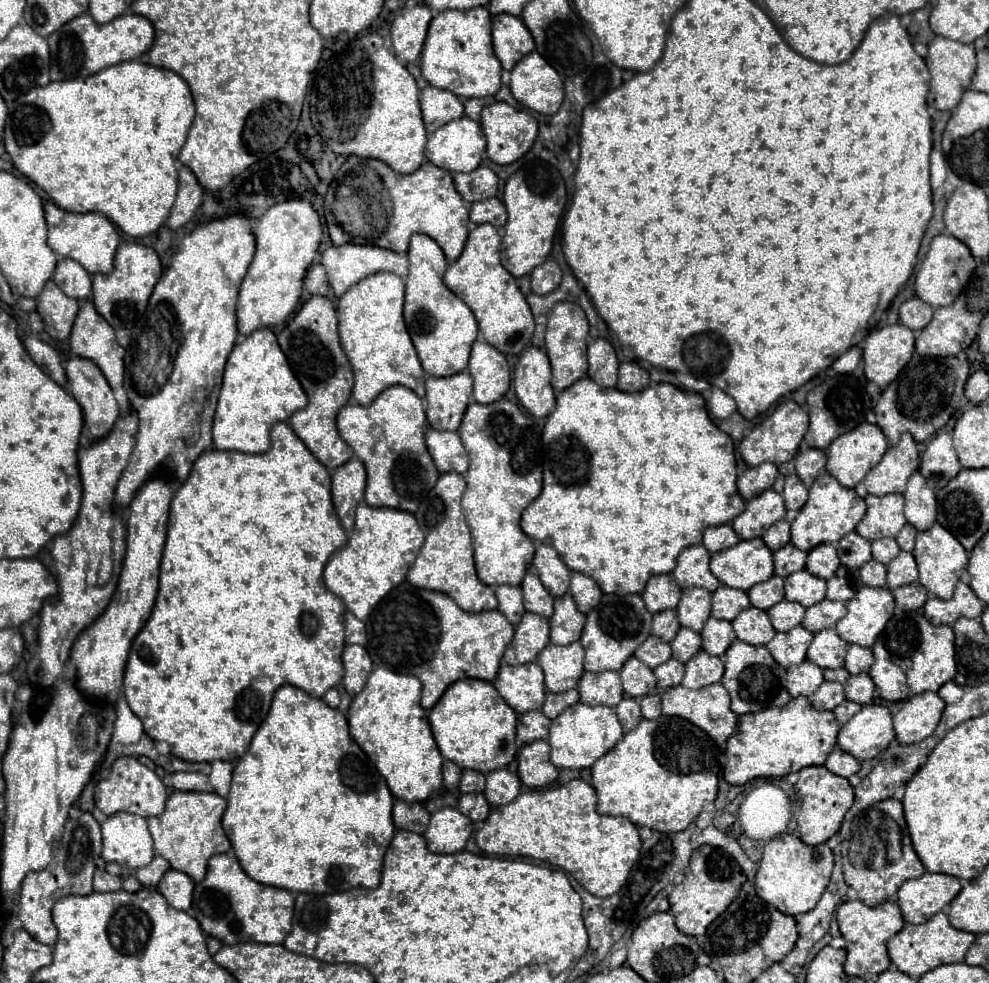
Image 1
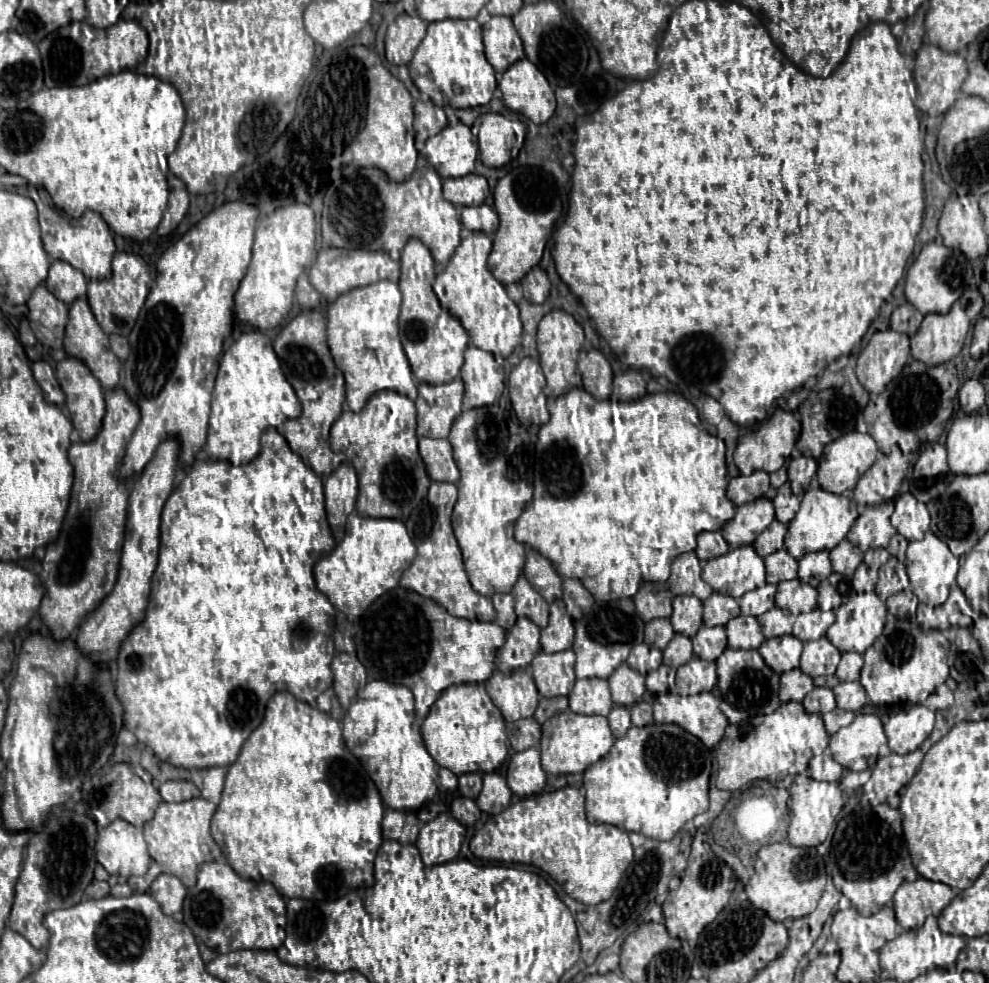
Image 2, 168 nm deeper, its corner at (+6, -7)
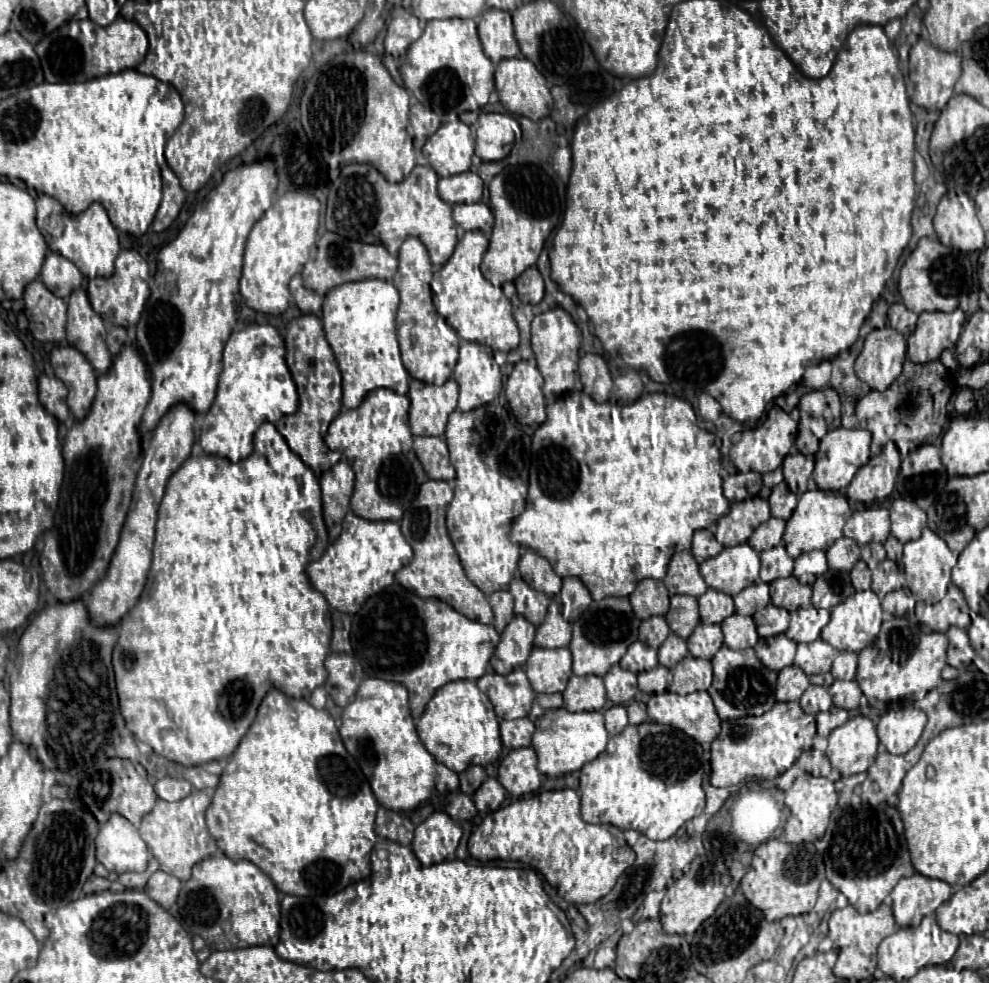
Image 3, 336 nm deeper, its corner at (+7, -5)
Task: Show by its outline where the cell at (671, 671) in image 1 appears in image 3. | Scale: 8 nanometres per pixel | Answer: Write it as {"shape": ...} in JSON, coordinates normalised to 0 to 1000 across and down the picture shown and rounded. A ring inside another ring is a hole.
{"shape":[[[665,677],[657,683],[645,685],[645,699],[651,705],[671,705],[675,697],[675,681]]]}

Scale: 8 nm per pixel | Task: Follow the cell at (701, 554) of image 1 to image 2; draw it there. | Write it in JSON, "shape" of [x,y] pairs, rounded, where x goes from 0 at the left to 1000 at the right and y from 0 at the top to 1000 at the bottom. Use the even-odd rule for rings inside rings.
{"shape":[[[701,561],[691,563],[680,571],[674,593],[680,605],[703,605],[711,611],[721,603],[721,599],[709,589],[709,573]]]}

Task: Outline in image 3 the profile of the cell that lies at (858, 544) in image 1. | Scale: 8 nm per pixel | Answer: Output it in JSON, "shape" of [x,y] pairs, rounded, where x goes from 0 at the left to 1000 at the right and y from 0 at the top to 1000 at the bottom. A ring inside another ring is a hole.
{"shape":[[[849,546],[837,561],[837,577],[845,581],[859,581],[870,571],[870,556],[863,548]]]}

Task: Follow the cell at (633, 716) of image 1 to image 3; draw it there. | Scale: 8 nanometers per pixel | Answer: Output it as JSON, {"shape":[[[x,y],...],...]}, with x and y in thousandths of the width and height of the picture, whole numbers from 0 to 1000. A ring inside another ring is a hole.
{"shape":[[[619,717],[617,721],[613,721],[611,729],[613,729],[613,744],[617,748],[625,748],[635,738],[635,727],[631,717]]]}

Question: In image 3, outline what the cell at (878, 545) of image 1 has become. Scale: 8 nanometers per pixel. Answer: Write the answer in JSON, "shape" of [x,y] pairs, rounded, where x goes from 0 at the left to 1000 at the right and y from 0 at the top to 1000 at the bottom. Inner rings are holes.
{"shape":[[[878,552],[872,556],[872,571],[876,571],[881,580],[885,579],[894,569],[896,569],[896,561],[890,552]]]}

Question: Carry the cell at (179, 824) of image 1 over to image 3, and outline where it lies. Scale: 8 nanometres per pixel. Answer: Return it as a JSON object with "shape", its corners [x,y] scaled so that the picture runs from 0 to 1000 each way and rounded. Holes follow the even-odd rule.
{"shape":[[[194,805],[194,809],[190,809],[188,813],[178,815],[178,817],[160,813],[156,823],[144,833],[142,849],[148,856],[154,870],[160,874],[162,884],[172,890],[178,890],[182,896],[190,896],[194,882],[200,876],[214,872],[220,864],[218,856],[210,847],[208,835],[206,835],[206,827],[208,827],[210,819],[212,819],[212,811],[206,805]]]}

